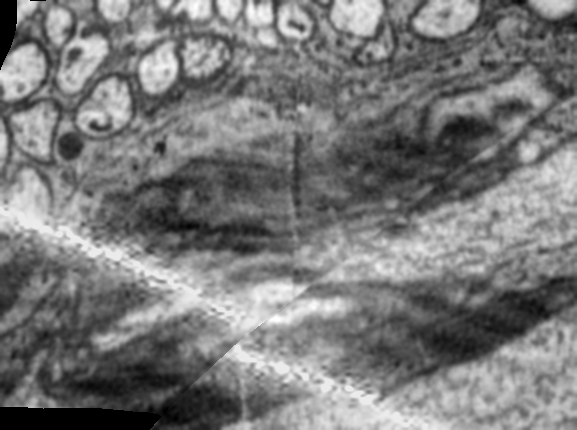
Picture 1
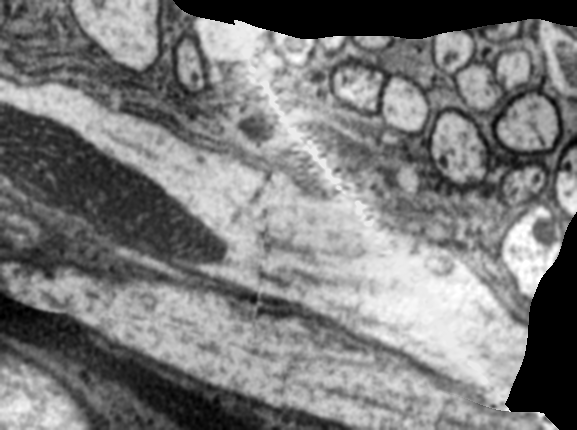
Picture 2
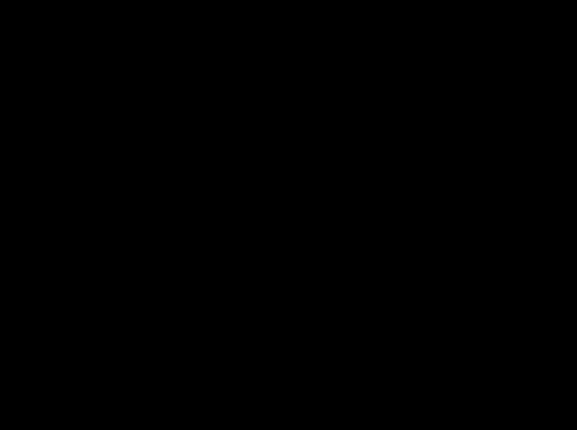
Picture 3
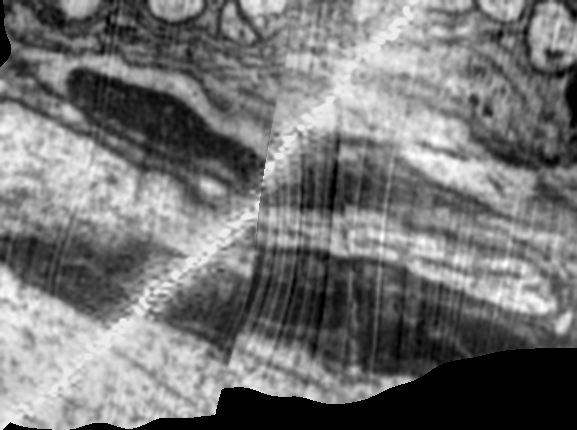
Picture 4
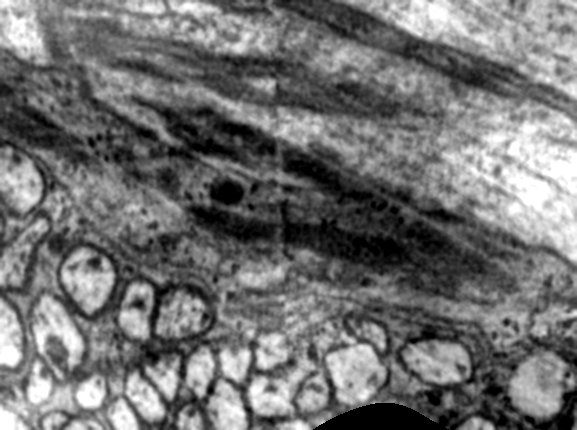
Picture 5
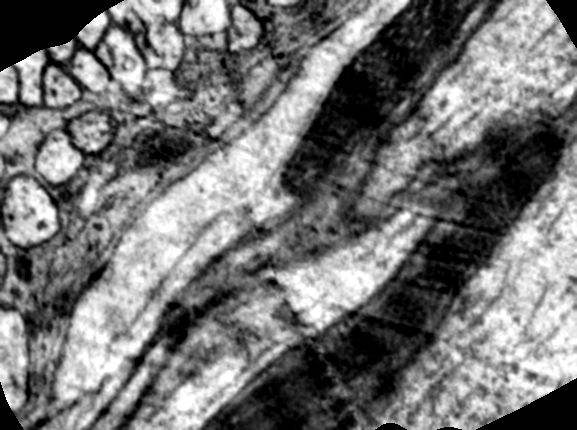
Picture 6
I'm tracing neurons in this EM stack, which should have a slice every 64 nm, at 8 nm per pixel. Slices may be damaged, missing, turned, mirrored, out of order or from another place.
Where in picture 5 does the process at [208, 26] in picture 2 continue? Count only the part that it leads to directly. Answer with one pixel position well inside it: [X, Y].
[355, 372]

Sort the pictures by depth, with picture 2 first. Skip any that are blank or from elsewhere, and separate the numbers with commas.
2, 6, 4, 1, 5

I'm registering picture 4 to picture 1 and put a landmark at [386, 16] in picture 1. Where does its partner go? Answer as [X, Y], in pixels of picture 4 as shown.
[229, 0]

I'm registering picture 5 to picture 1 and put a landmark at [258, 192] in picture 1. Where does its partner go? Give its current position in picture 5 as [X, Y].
[242, 193]

